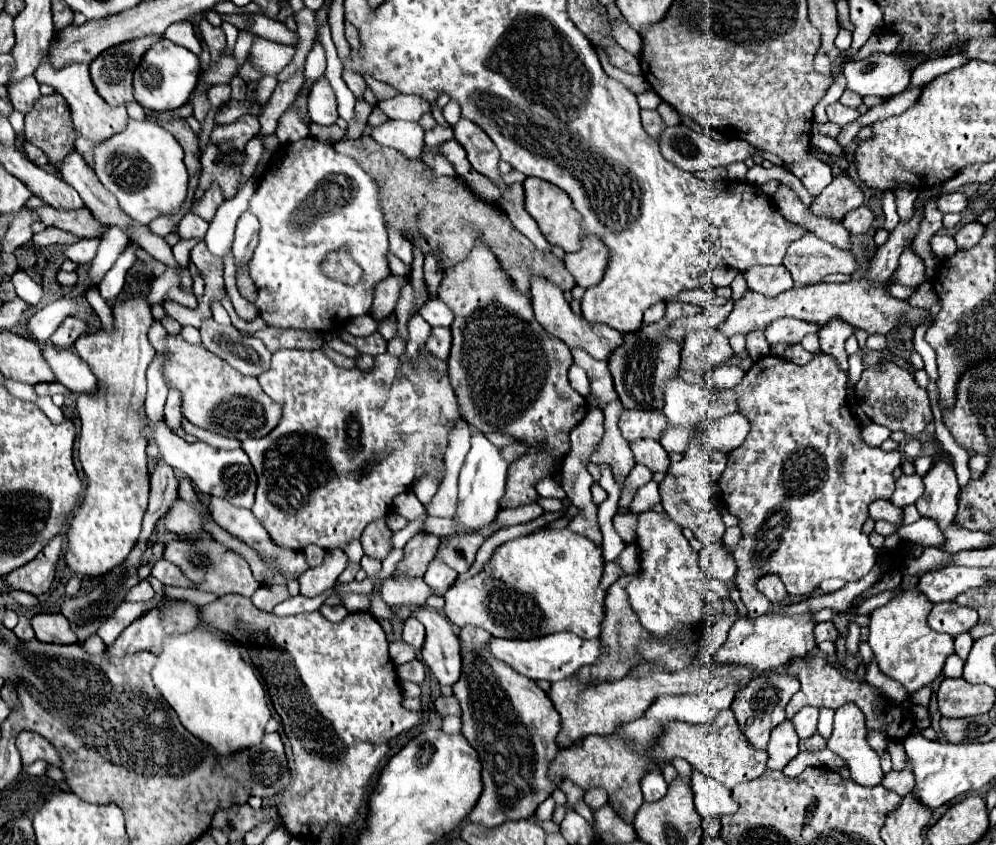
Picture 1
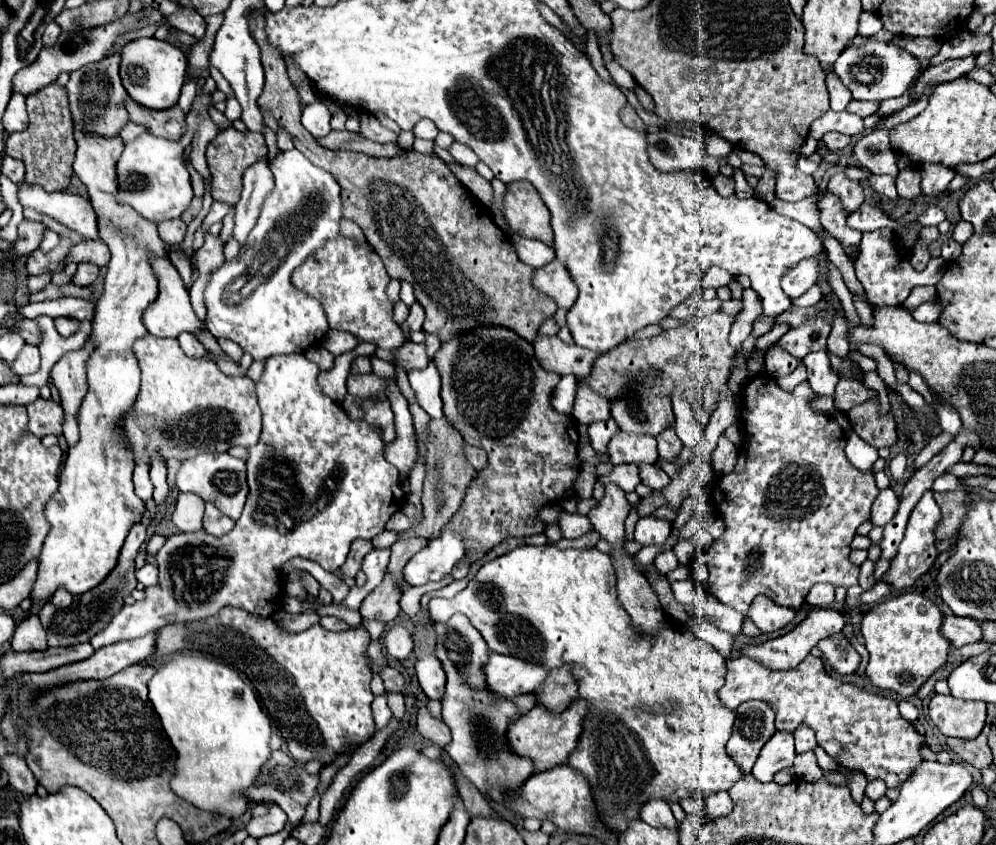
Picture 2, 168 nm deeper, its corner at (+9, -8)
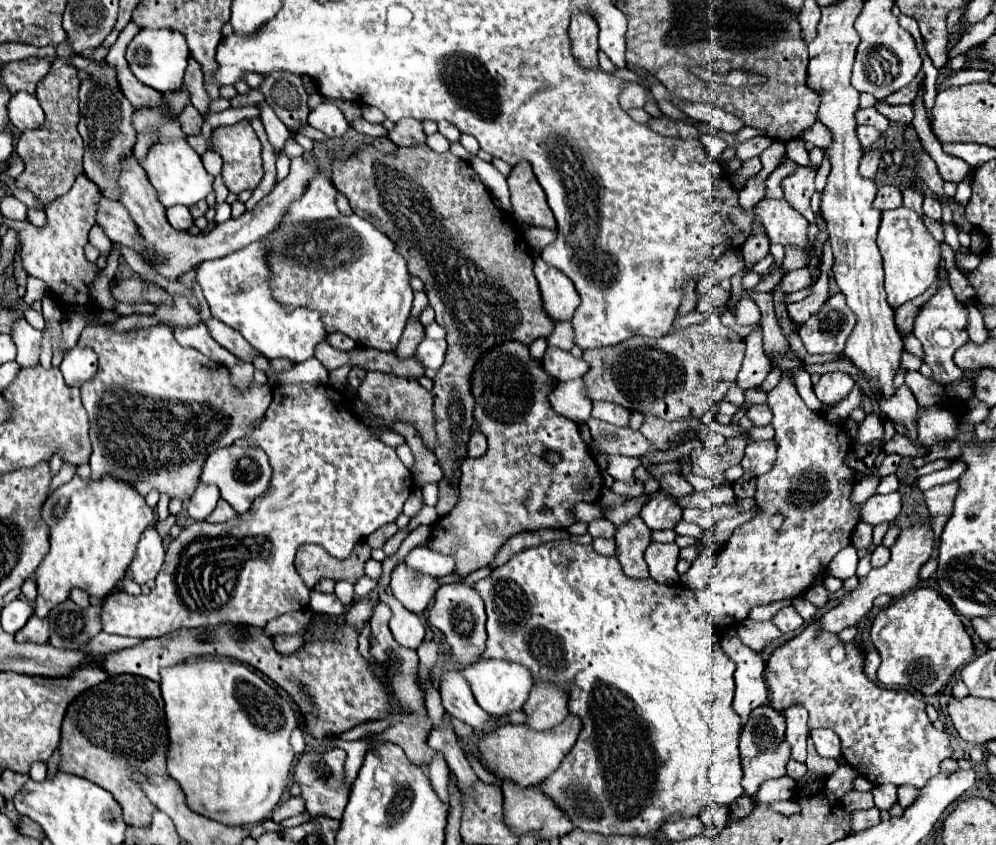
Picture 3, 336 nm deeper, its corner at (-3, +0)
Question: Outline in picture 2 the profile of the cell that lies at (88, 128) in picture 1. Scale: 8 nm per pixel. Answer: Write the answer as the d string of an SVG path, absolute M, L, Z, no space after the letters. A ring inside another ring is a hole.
M74 130L74 138L78 144L76 160L74 160L74 174L82 180L82 184L88 188L90 202L98 214L98 230L100 238L108 244L112 258L108 262L108 272L104 278L104 294L96 302L96 314L92 320L92 342L94 350L90 352L86 360L86 372L88 372L88 394L82 400L82 408L78 414L78 426L80 426L80 440L68 450L68 460L64 464L64 470L60 474L60 488L56 492L56 498L52 498L46 506L46 518L52 526L50 534L46 536L42 554L40 554L40 572L38 580L32 590L32 600L48 600L58 588L66 588L70 594L84 594L86 590L94 588L108 576L108 572L116 566L120 548L132 528L134 522L142 520L144 502L134 494L132 486L132 470L134 470L134 452L132 444L124 432L124 416L132 410L138 392L140 392L140 366L132 352L132 346L138 338L144 338L148 330L144 328L142 314L144 310L154 304L158 296L158 282L156 276L148 264L148 252L152 254L166 254L166 244L160 244L160 236L156 232L156 224L144 220L142 216L136 216L132 208L124 208L116 204L116 160L120 158L120 152L124 148L124 142L120 136L98 136L84 130Z

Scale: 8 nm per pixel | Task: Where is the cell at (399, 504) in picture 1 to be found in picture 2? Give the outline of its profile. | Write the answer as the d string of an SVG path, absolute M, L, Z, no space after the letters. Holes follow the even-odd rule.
M384 530L378 538L372 538L372 544L374 544L376 548L390 548L396 540L398 540L398 532L394 532L394 530Z

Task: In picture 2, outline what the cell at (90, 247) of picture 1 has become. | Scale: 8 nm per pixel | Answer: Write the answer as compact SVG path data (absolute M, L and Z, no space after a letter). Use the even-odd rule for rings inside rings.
M46 230L44 238L42 238L42 244L40 244L40 250L42 252L50 252L50 250L56 248L58 242L60 242L60 236L56 232L52 232L52 230Z

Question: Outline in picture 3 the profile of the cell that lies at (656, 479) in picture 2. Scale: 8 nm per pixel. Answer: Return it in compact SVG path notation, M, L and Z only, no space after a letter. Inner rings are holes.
M666 474L660 480L660 486L664 492L668 492L674 498L684 498L684 496L690 496L694 492L694 488L680 474Z

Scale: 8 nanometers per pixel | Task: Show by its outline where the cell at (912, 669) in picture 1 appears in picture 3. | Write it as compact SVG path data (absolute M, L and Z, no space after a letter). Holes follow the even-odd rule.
M914 588L882 608L872 624L870 638L882 656L878 680L888 688L912 688L926 696L940 694L954 672L974 656L974 644L960 614L932 588Z

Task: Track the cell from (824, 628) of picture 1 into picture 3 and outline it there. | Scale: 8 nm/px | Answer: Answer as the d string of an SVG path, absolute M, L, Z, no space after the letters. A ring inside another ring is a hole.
M870 650L870 652L866 654L866 668L868 668L866 676L868 676L868 680L874 682L874 684L878 684L878 678L876 678L876 668L878 668L878 666L880 666L880 654L878 654L876 650Z

